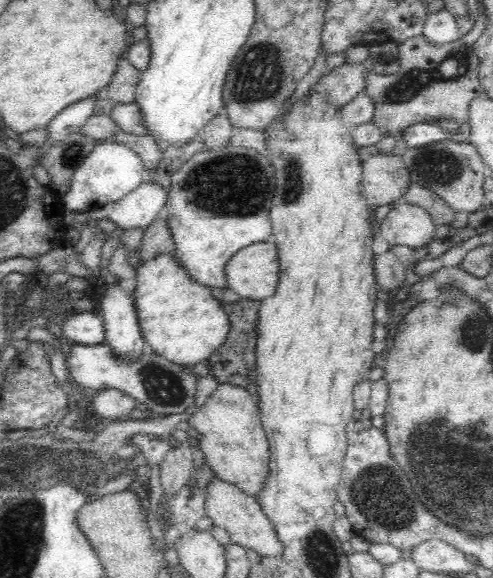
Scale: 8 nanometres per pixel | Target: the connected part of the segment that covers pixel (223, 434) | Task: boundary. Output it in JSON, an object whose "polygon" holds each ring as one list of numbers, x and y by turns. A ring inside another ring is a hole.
{"polygon":[[221,383,203,406,189,414,186,422,214,475,256,497,269,473,269,450,251,393,240,385]]}

